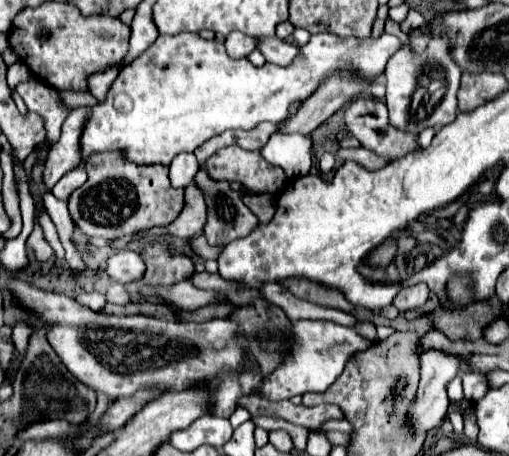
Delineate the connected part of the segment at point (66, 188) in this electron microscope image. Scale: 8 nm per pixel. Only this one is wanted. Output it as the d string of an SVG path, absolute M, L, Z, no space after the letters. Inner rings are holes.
M75 167L75 169L71 169L71 173L65 173L65 175L55 183L55 187L53 187L51 191L53 191L53 195L55 195L57 199L67 201L69 195L71 195L77 187L81 187L85 181L87 181L85 169L83 169L83 167Z

